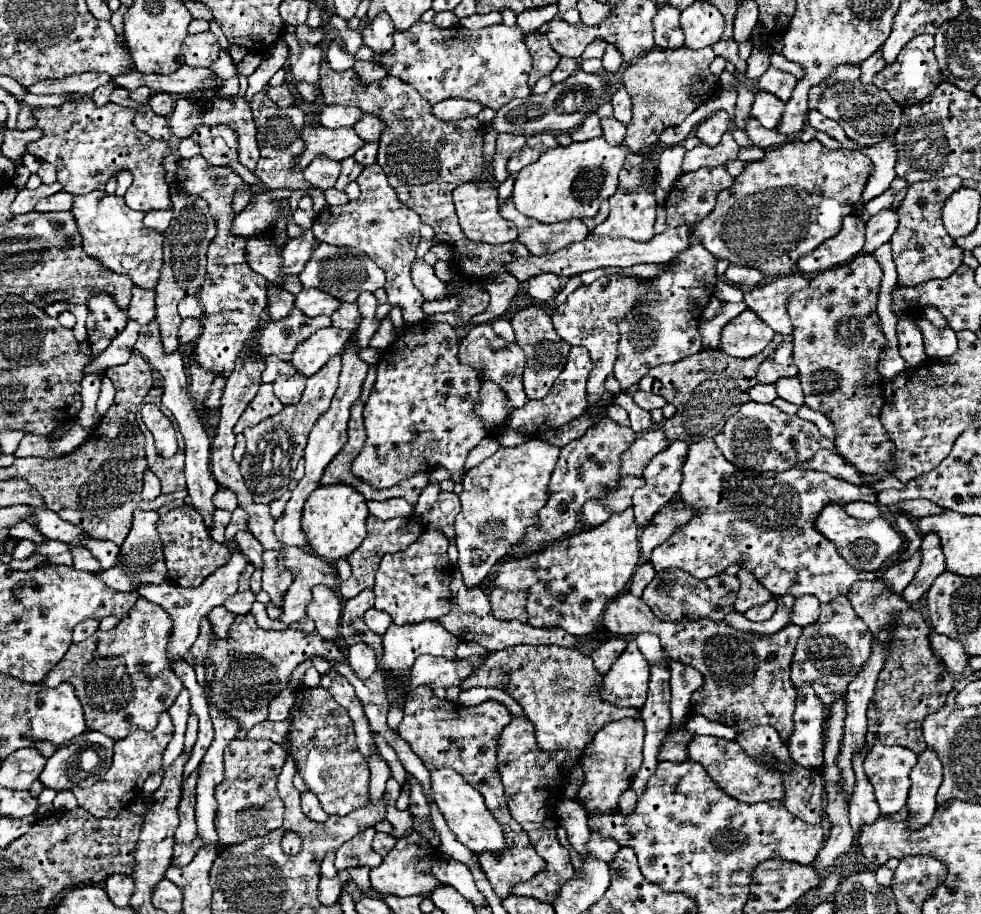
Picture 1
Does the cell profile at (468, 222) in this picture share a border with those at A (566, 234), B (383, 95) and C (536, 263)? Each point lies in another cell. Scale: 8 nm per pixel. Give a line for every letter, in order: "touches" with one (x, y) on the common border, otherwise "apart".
A: touches (508, 220)
B: touches (460, 225)
C: apart

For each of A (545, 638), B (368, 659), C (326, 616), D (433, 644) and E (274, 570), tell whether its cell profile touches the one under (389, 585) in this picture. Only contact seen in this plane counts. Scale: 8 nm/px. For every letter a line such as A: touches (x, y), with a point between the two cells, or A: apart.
A: touches (449, 596)
B: apart
C: apart
D: touches (415, 622)
E: apart

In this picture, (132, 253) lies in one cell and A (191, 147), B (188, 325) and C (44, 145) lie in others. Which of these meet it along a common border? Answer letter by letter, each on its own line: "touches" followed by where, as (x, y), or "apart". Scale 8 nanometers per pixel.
A: apart
B: apart
C: touches (132, 208)

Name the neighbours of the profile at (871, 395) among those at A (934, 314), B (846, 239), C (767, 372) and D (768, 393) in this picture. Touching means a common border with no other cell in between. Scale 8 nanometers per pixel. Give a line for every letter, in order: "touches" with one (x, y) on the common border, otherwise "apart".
A: apart
B: touches (836, 266)
C: touches (792, 359)
D: apart

